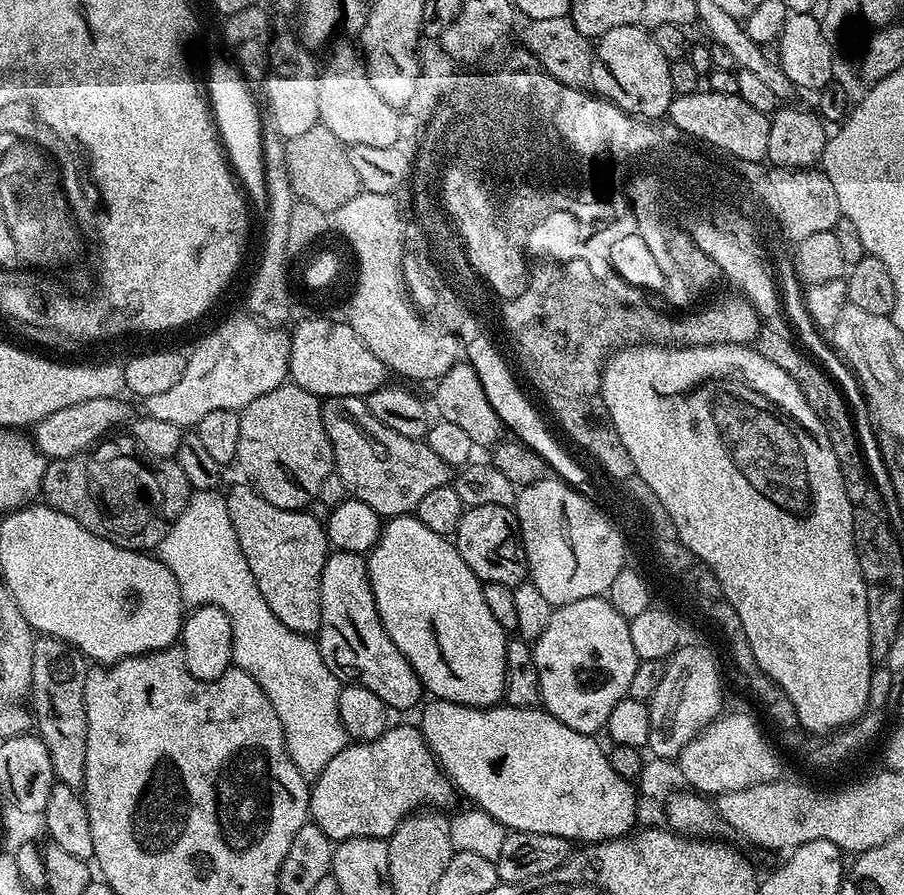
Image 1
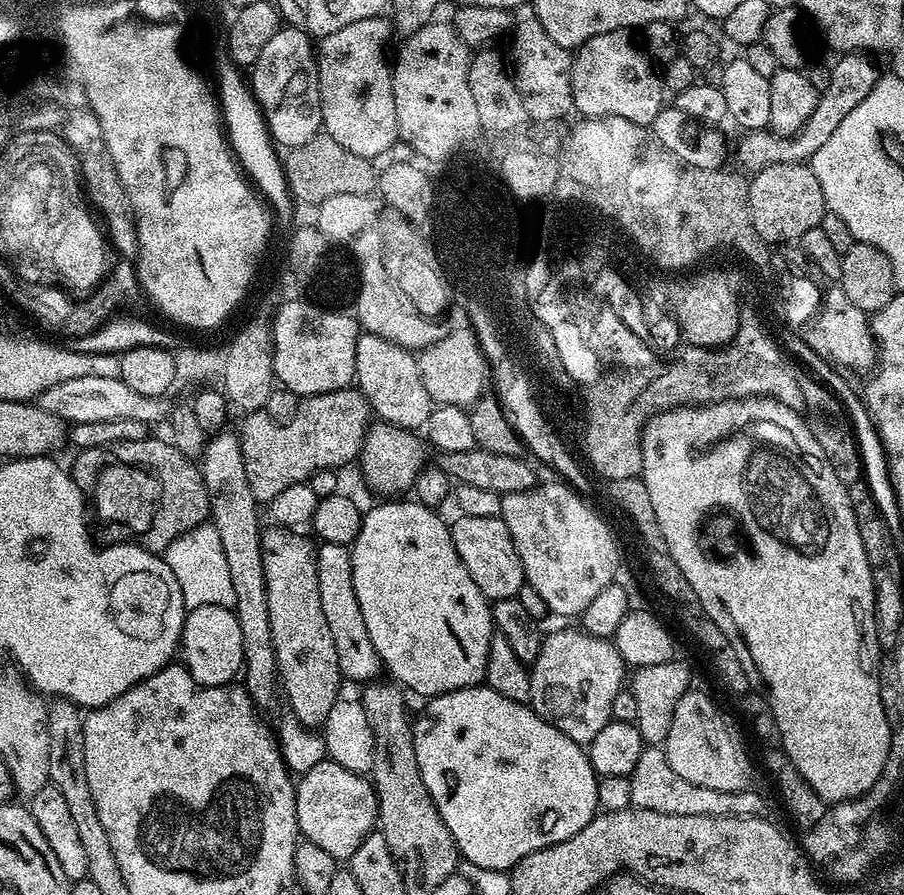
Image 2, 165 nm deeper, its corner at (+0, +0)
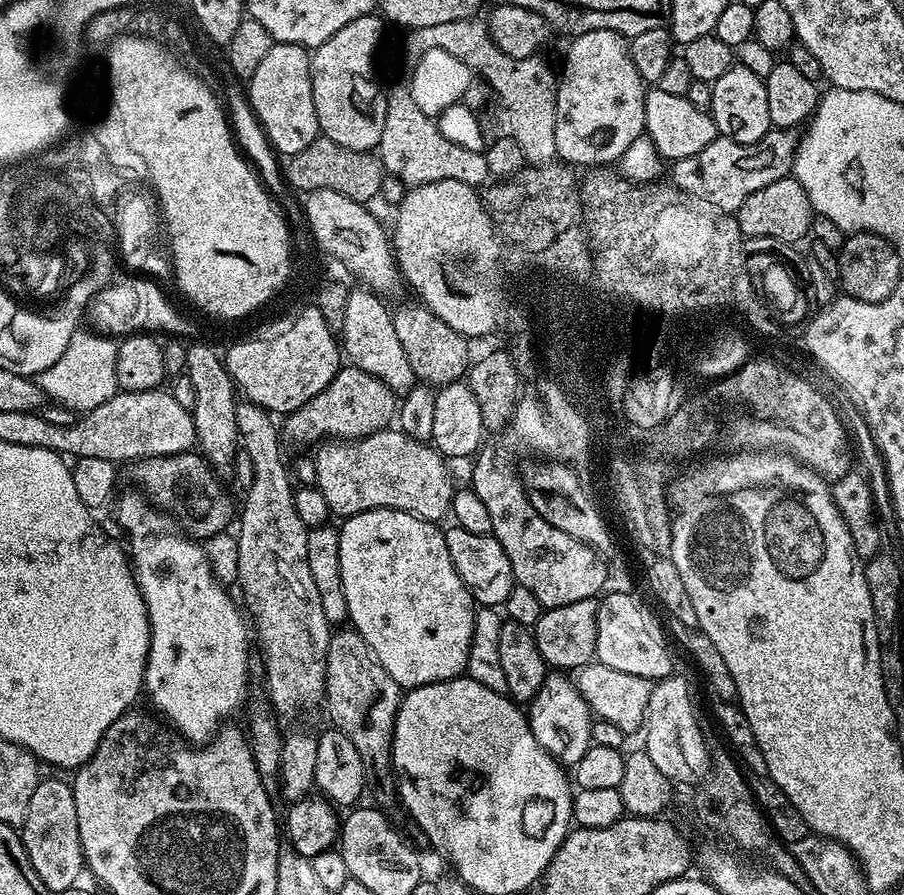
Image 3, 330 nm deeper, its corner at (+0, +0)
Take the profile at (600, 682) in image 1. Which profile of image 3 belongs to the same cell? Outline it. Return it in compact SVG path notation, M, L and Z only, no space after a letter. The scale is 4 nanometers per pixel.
M545 679L543 688L530 702L526 715L538 742L554 759L560 761L561 765L574 766L594 743L592 737L594 713L588 703L581 698L571 679Z

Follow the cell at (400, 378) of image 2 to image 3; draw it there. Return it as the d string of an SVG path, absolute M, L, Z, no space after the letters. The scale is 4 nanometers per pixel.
M365 286L353 287L349 294L346 318L342 331L342 348L353 365L368 374L374 374L390 390L397 394L405 394L418 383L414 370L410 366L410 358L398 340L398 333L394 330L392 312L383 304L377 293Z

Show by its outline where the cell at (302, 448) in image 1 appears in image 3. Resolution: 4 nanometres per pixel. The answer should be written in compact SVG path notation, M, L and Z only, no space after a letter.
M355 366L341 367L336 376L310 402L306 402L298 410L287 413L282 432L296 444L312 444L325 438L338 440L358 440L361 436L369 436L375 432L385 431L388 424L397 419L398 396L390 390L390 386L383 384L374 374Z

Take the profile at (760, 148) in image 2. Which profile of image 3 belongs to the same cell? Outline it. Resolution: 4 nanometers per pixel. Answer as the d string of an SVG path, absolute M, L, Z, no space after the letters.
M776 128L758 138L758 142L749 144L734 142L730 138L717 135L716 139L710 142L710 146L698 150L698 154L677 160L671 165L671 187L701 205L709 204L709 209L735 214L742 202L750 198L750 194L791 173L798 143L796 134L791 128Z

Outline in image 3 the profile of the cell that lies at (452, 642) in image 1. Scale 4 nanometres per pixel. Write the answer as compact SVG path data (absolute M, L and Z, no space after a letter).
M375 508L349 516L339 525L340 577L350 624L372 647L382 666L405 689L459 677L468 667L468 647L476 621L472 593L456 573L444 532L433 521L393 508Z

